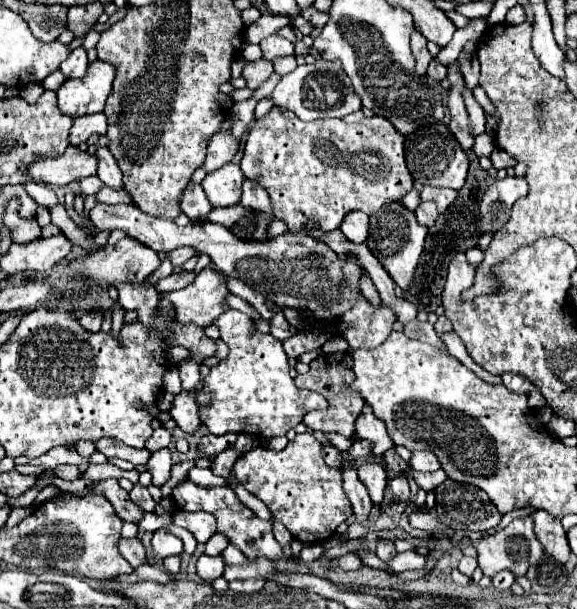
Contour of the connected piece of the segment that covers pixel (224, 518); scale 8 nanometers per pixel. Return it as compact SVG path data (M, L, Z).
M183 480L173 488L175 504L179 510L185 512L211 512L217 518L217 532L225 534L231 544L235 544L245 556L253 558L269 558L269 560L287 560L283 554L281 544L273 538L271 532L271 522L269 520L259 520L247 506L243 506L237 498L237 494L231 488L199 488L191 480Z

